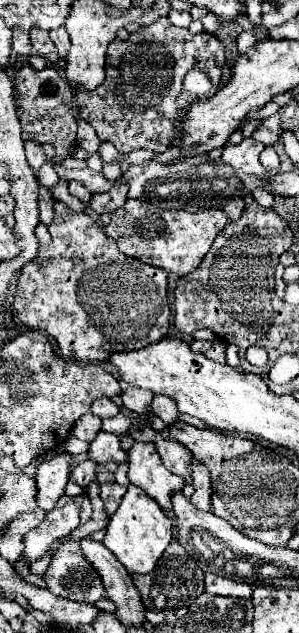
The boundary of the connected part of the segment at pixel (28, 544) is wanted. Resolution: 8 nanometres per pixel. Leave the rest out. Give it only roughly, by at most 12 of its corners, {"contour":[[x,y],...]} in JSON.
{"contour":[[67,504],[23,536],[25,564],[79,526],[79,506]]}

